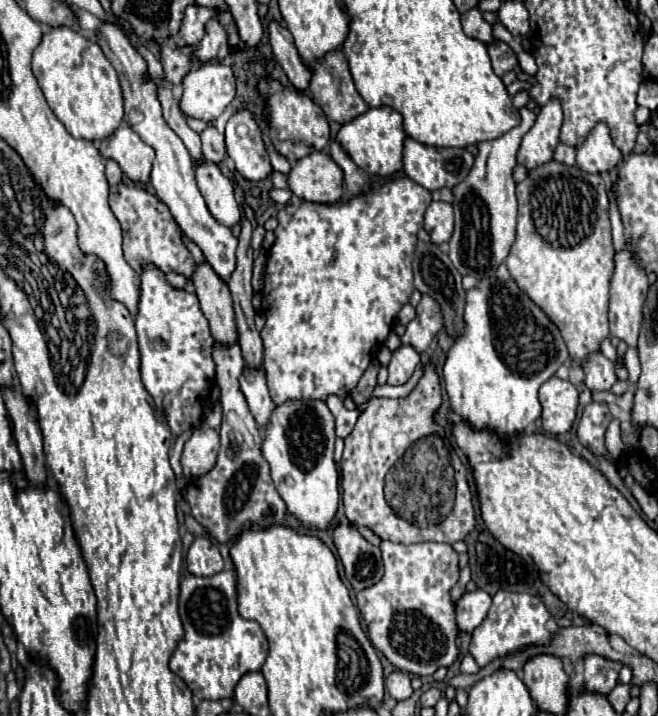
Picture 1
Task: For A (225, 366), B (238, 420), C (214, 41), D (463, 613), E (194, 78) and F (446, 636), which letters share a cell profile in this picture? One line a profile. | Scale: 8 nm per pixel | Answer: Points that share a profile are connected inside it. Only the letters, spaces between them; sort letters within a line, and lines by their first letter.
A B
C
D
E
F

